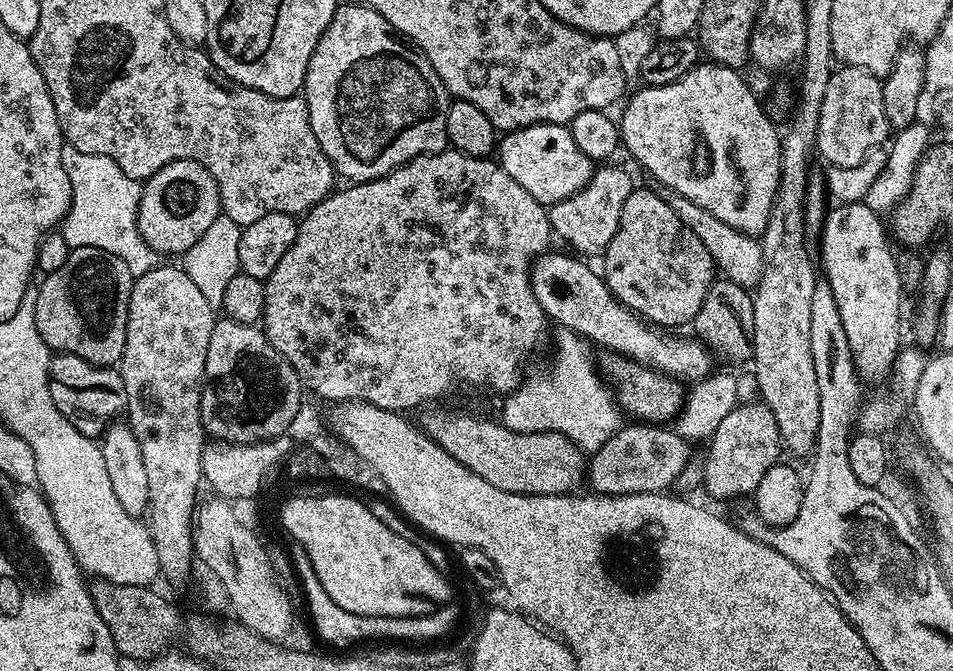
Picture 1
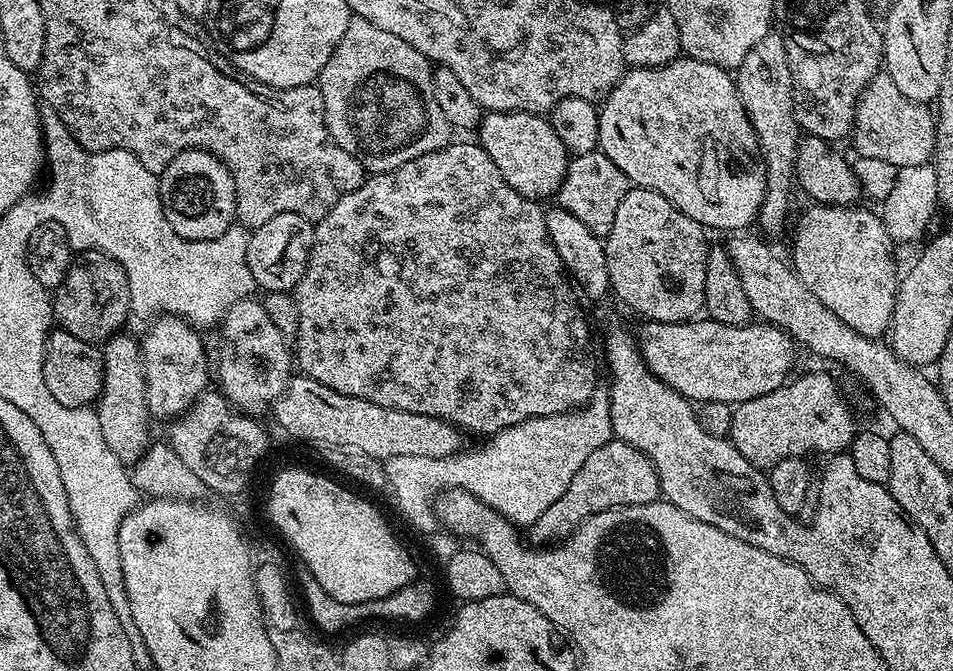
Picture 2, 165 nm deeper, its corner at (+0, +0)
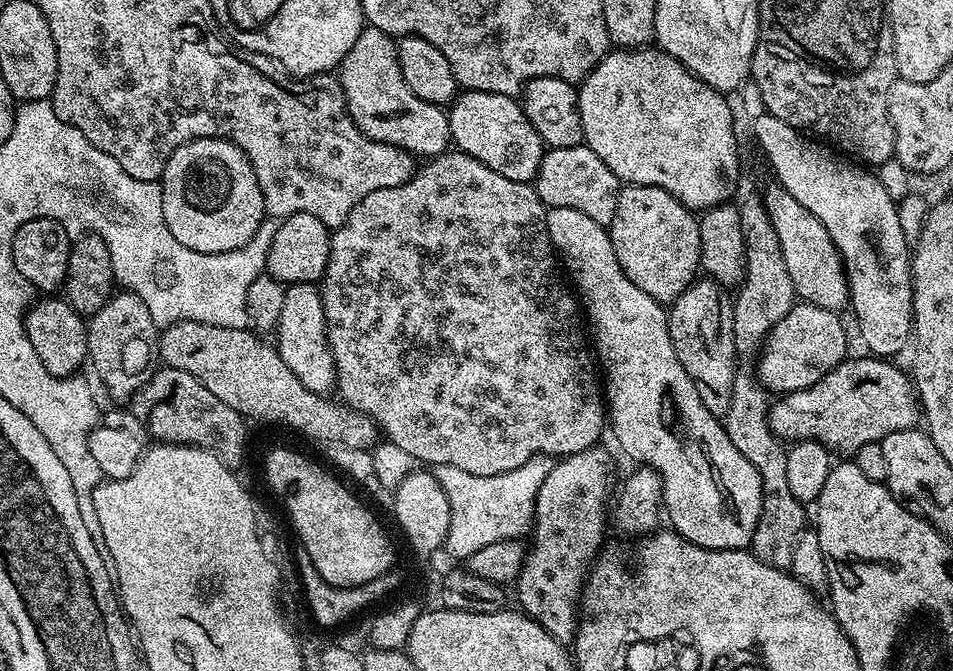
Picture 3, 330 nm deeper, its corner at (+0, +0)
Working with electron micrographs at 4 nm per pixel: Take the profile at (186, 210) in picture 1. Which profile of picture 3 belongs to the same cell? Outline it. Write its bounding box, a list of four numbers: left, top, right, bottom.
[162,140,266,252]

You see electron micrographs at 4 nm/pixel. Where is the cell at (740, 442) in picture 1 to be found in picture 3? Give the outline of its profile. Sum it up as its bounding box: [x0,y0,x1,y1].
[768,355,922,454]

